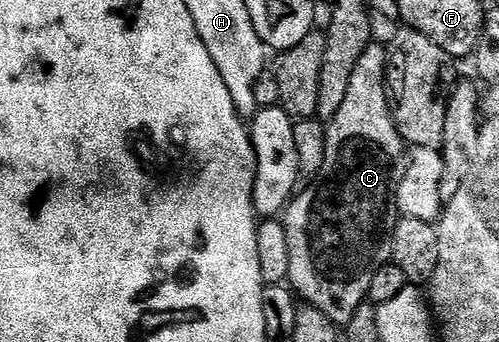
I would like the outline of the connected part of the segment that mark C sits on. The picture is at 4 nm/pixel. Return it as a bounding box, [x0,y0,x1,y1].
[282,45,409,325]

